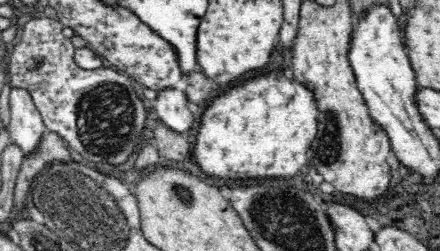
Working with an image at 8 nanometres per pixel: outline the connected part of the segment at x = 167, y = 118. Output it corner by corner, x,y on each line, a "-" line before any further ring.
174,87
163,88
157,92
152,102
159,119
172,130
188,136
194,124
194,114
188,109
187,94

